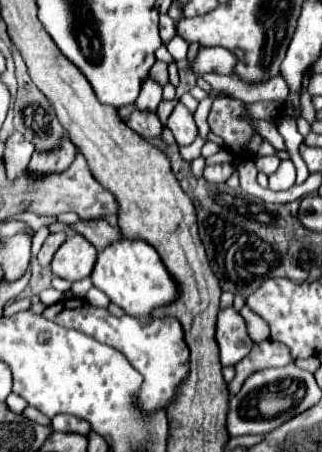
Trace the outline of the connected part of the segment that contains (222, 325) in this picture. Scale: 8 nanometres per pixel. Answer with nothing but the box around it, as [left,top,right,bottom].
[215,305,253,365]

